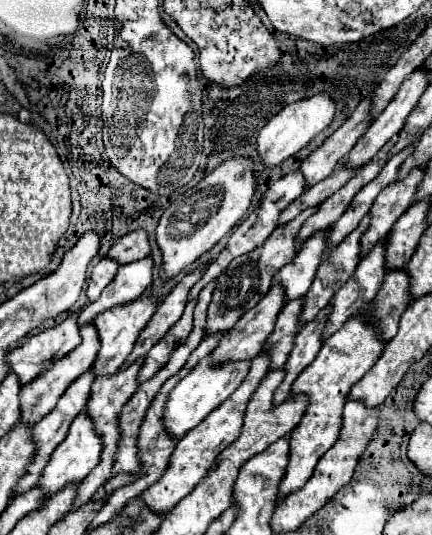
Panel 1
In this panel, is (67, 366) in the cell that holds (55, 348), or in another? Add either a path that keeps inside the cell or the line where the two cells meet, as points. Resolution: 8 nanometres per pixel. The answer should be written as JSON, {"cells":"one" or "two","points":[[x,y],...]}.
{"cells":"two","points":[[51,364],[54,364],[55,360],[62,359],[63,356],[66,356],[82,343],[79,328]]}

